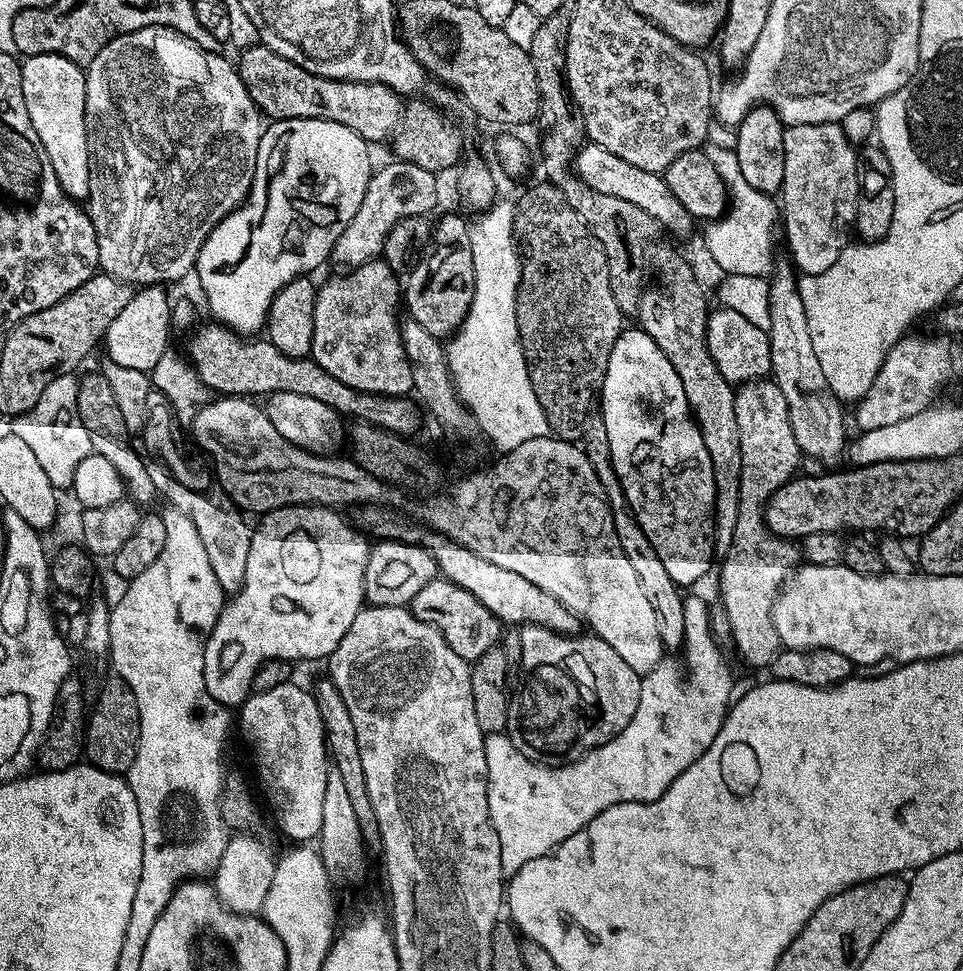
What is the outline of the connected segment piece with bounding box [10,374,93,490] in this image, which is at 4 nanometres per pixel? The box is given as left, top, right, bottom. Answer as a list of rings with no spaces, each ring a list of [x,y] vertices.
[[[75,375],[59,376],[42,390],[42,398],[28,412],[11,421],[11,435],[22,438],[31,452],[42,462],[42,470],[50,478],[57,490],[71,489],[74,470],[82,458],[93,455],[90,446],[90,434],[86,426],[82,426],[82,418],[78,414],[78,380]]]

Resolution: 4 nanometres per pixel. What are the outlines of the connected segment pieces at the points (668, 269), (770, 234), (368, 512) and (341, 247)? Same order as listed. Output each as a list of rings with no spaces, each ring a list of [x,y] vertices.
[[[660,248],[650,256],[651,267],[656,267],[657,288],[649,287],[640,300],[638,313],[639,327],[643,328],[654,342],[658,342],[658,350],[670,358],[670,366],[678,374],[682,382],[682,390],[686,390],[686,402],[692,412],[692,418],[700,428],[702,442],[706,442],[706,450],[710,453],[710,466],[714,470],[714,486],[716,487],[716,510],[714,513],[714,544],[717,549],[727,550],[734,538],[734,522],[738,522],[738,490],[740,489],[740,475],[742,474],[742,450],[738,442],[738,418],[734,414],[733,385],[722,378],[714,358],[710,358],[710,350],[706,342],[706,326],[710,303],[704,297],[704,288],[696,281],[696,272],[672,248]]]
[[[720,144],[707,145],[706,151],[714,169],[721,175],[721,180],[728,190],[730,201],[727,211],[717,220],[711,221],[704,232],[704,248],[708,251],[708,256],[721,268],[721,273],[729,276],[746,274],[747,276],[767,277],[774,267],[774,255],[772,256],[772,239],[778,236],[778,204],[767,192],[754,190],[750,182],[746,182],[746,177],[742,175],[742,169],[738,166],[738,158],[731,147],[723,148]]]
[[[365,504],[357,512],[360,513],[357,514],[355,523],[358,525],[359,531],[377,541],[400,540],[404,544],[419,544],[432,555],[439,575],[443,579],[462,586],[462,590],[470,590],[470,594],[474,594],[474,598],[478,598],[478,602],[482,602],[482,606],[486,606],[486,610],[490,610],[490,614],[494,614],[500,619],[501,625],[537,624],[546,630],[560,632],[564,636],[581,631],[581,620],[573,612],[563,608],[553,596],[540,592],[530,582],[518,578],[518,574],[514,574],[510,570],[502,570],[490,562],[478,558],[469,548],[463,548],[455,540],[449,540],[448,537],[441,536],[439,532],[434,532],[427,526],[421,526],[419,523],[411,524],[410,521],[395,516],[384,504]]]
[[[405,160],[391,163],[373,171],[358,211],[354,213],[354,218],[350,218],[346,230],[338,234],[338,242],[334,242],[331,259],[337,260],[341,269],[351,270],[377,259],[383,253],[386,234],[390,234],[390,230],[394,230],[402,218],[428,216],[436,204],[437,173],[422,170],[422,166],[407,164]]]

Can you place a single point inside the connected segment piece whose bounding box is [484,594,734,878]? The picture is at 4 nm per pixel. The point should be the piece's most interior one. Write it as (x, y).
(534, 807)

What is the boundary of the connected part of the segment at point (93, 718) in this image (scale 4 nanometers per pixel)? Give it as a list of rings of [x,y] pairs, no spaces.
[[[109,675],[109,680],[100,688],[96,696],[96,705],[91,705],[90,715],[86,720],[86,735],[83,751],[87,763],[95,768],[117,774],[127,773],[128,767],[134,762],[134,754],[140,741],[140,711],[134,698],[134,690],[119,676]]]

